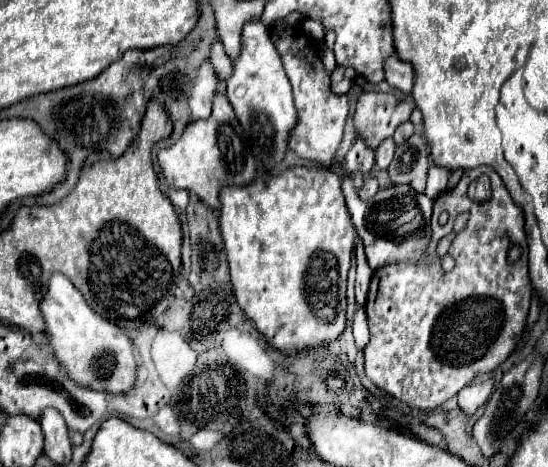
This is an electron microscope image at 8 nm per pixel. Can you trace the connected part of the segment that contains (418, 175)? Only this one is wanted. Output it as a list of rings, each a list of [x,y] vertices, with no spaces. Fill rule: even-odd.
[[[413,134],[405,144],[397,146],[391,162],[393,184],[409,184],[415,192],[425,190],[425,178],[429,168],[429,146],[421,134]]]

